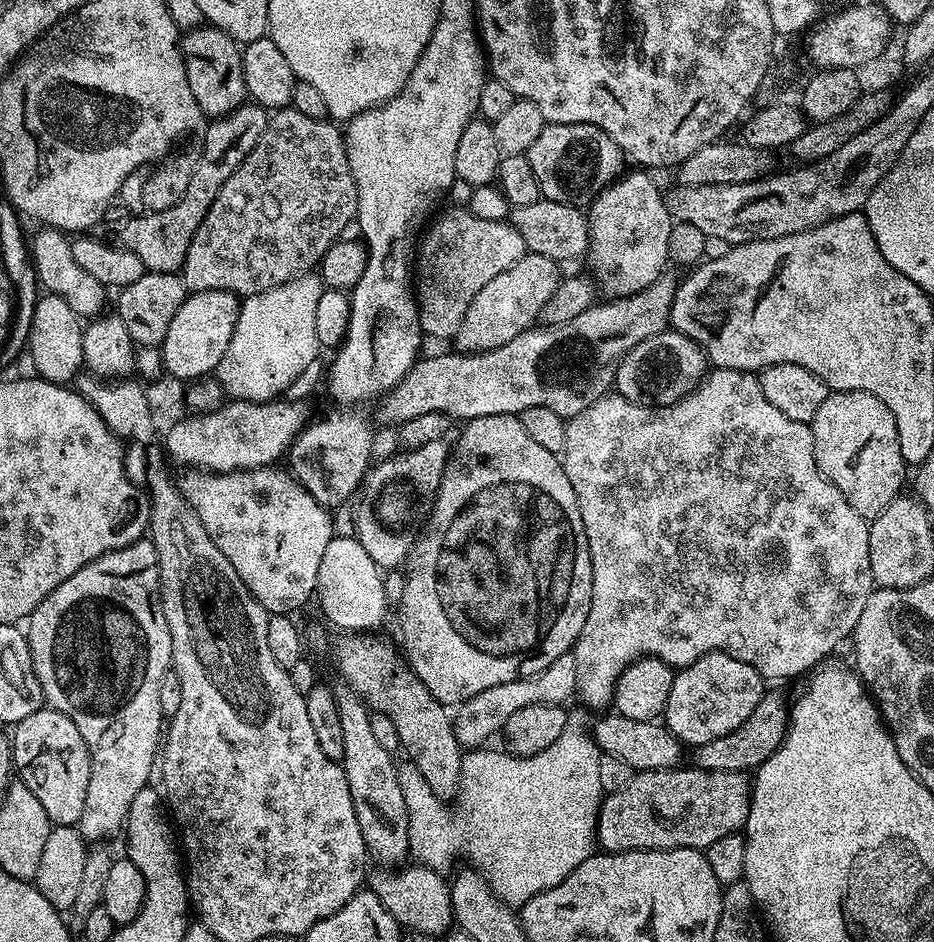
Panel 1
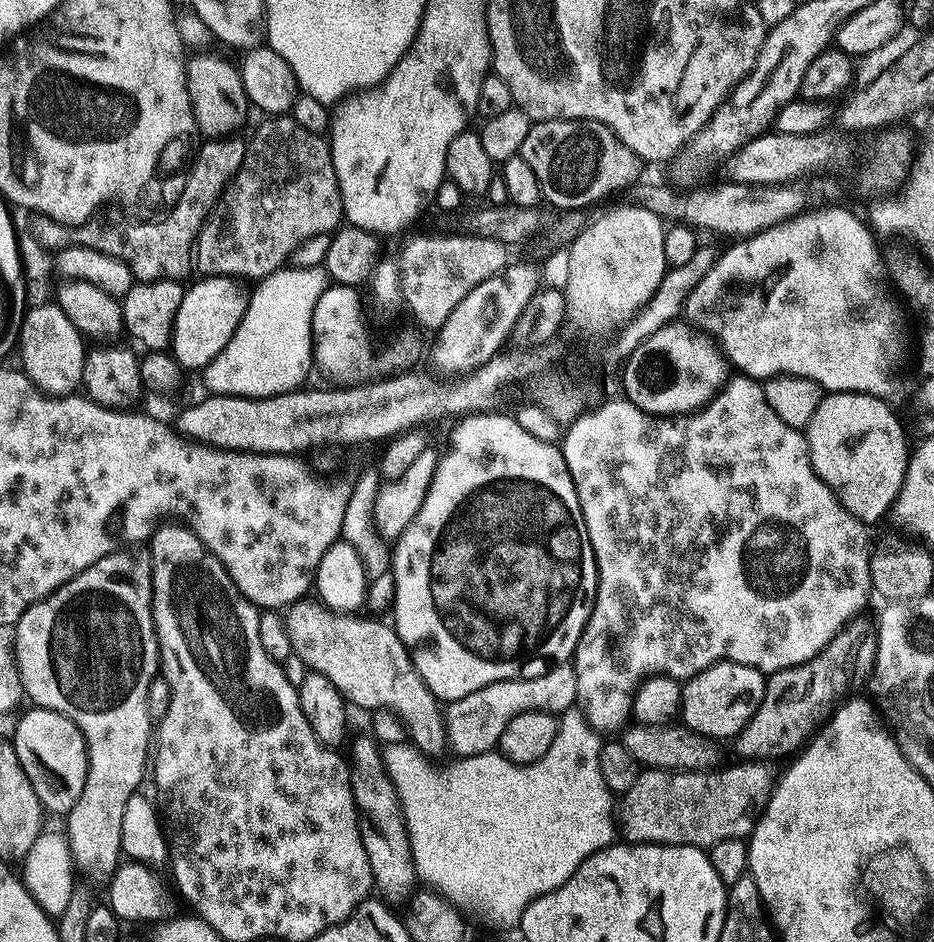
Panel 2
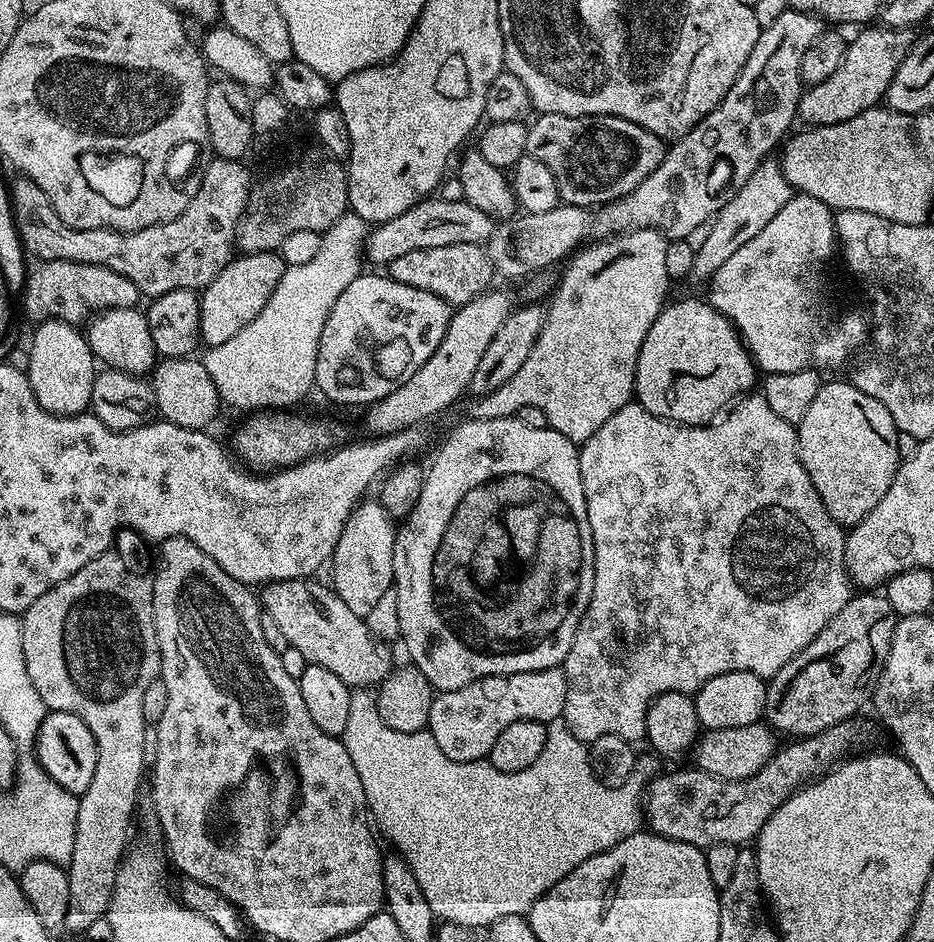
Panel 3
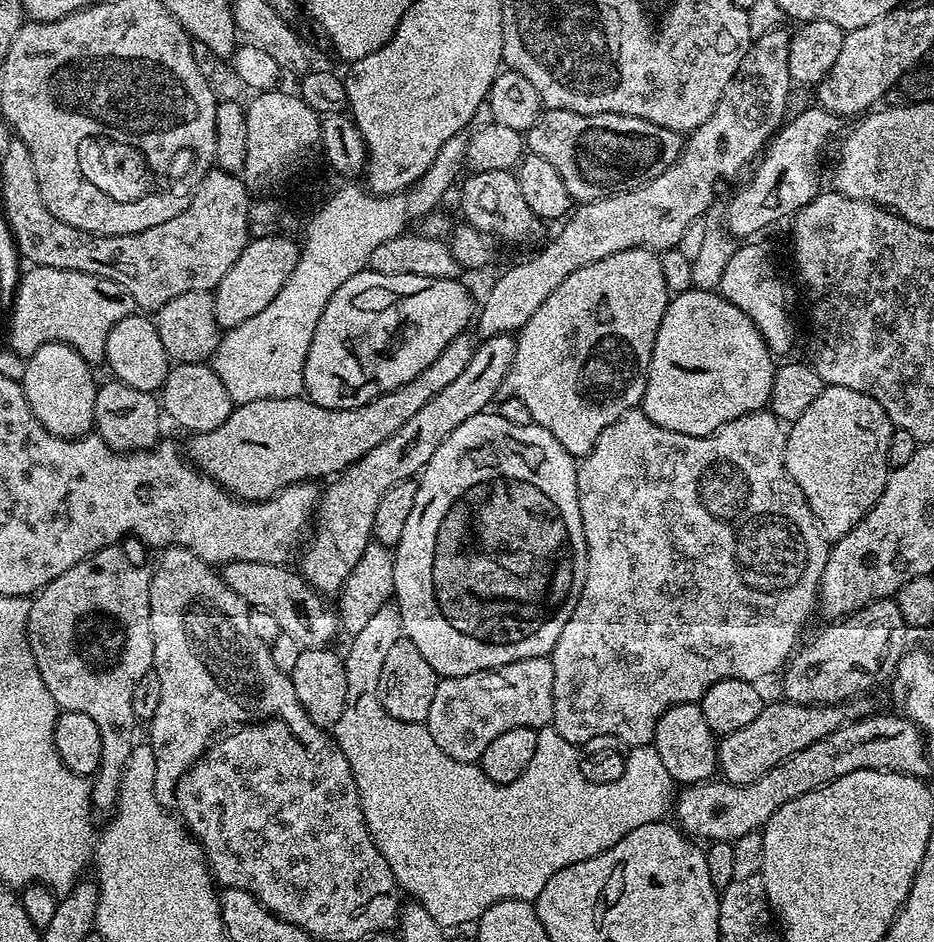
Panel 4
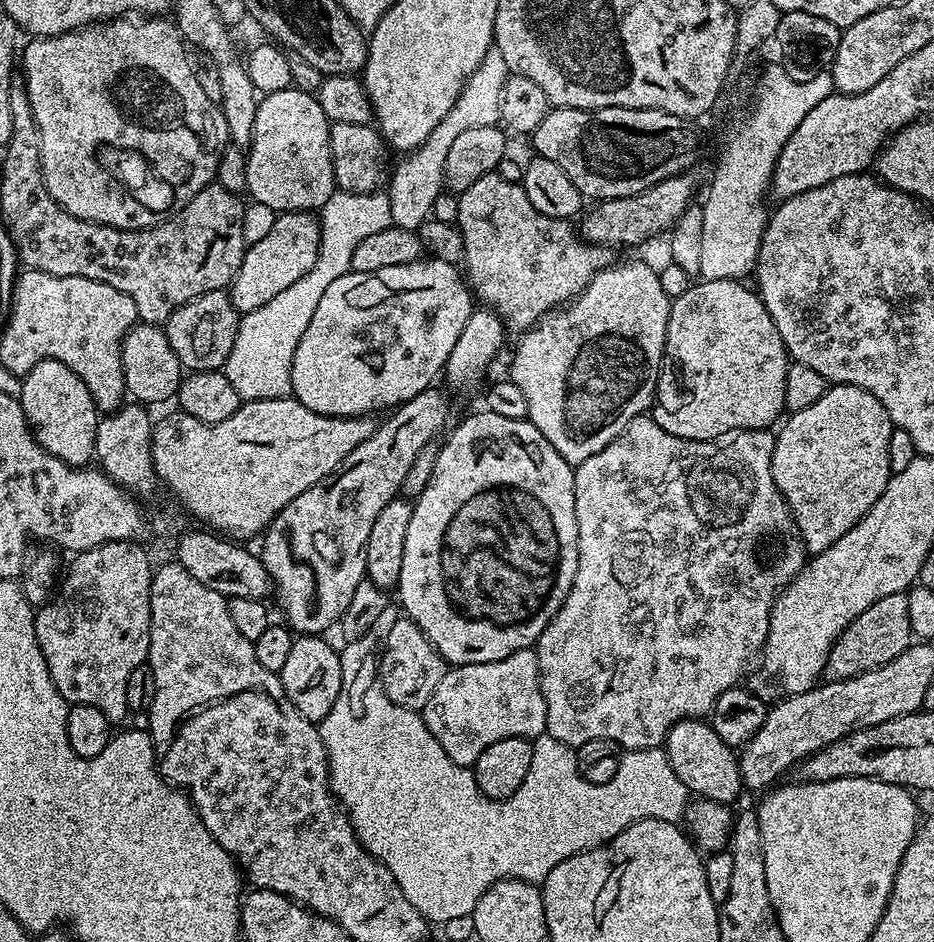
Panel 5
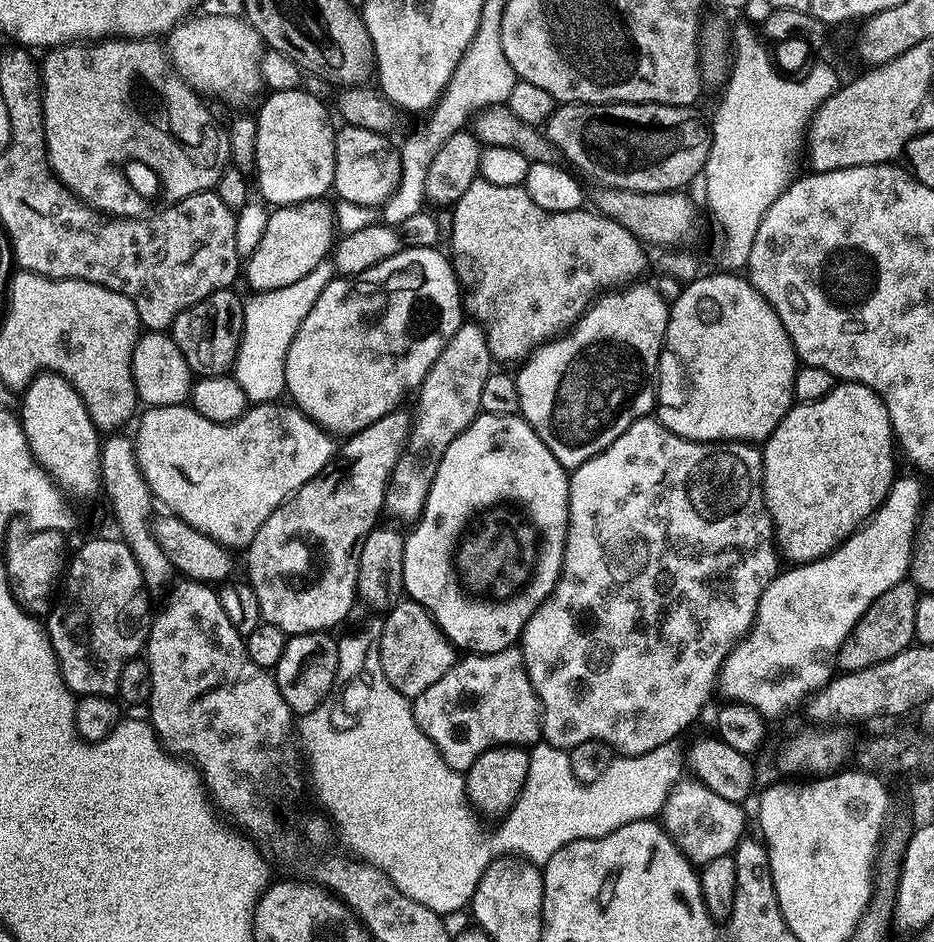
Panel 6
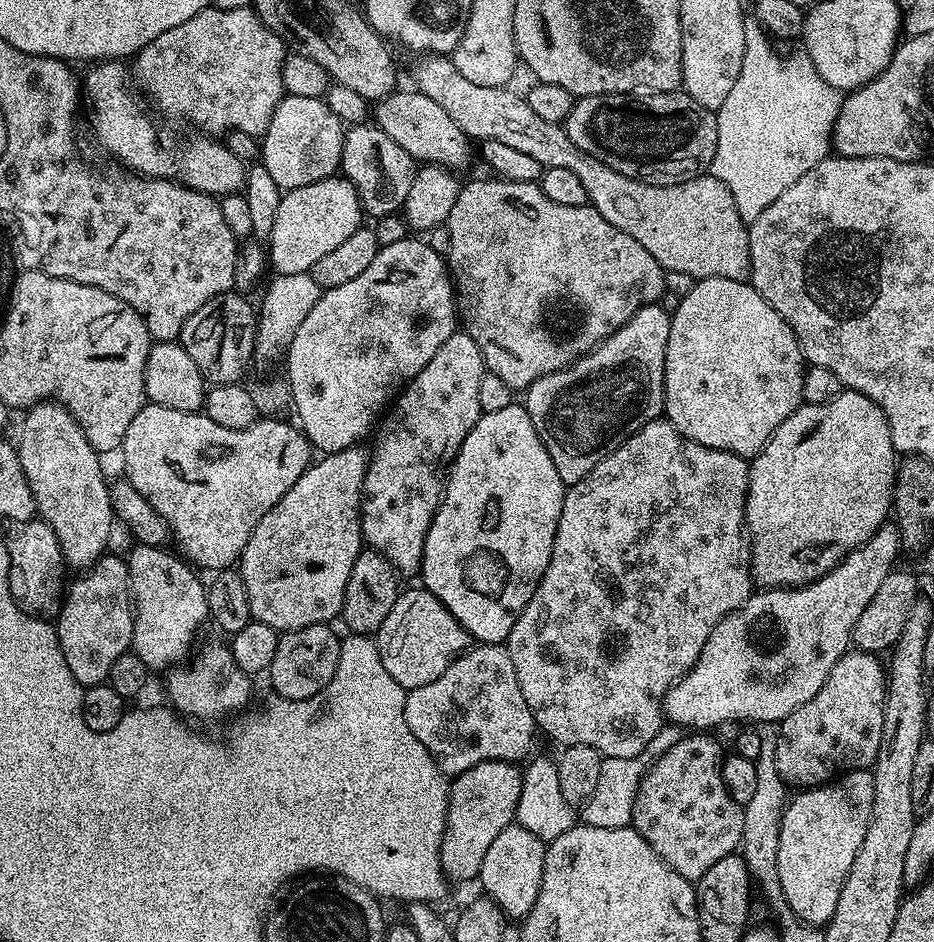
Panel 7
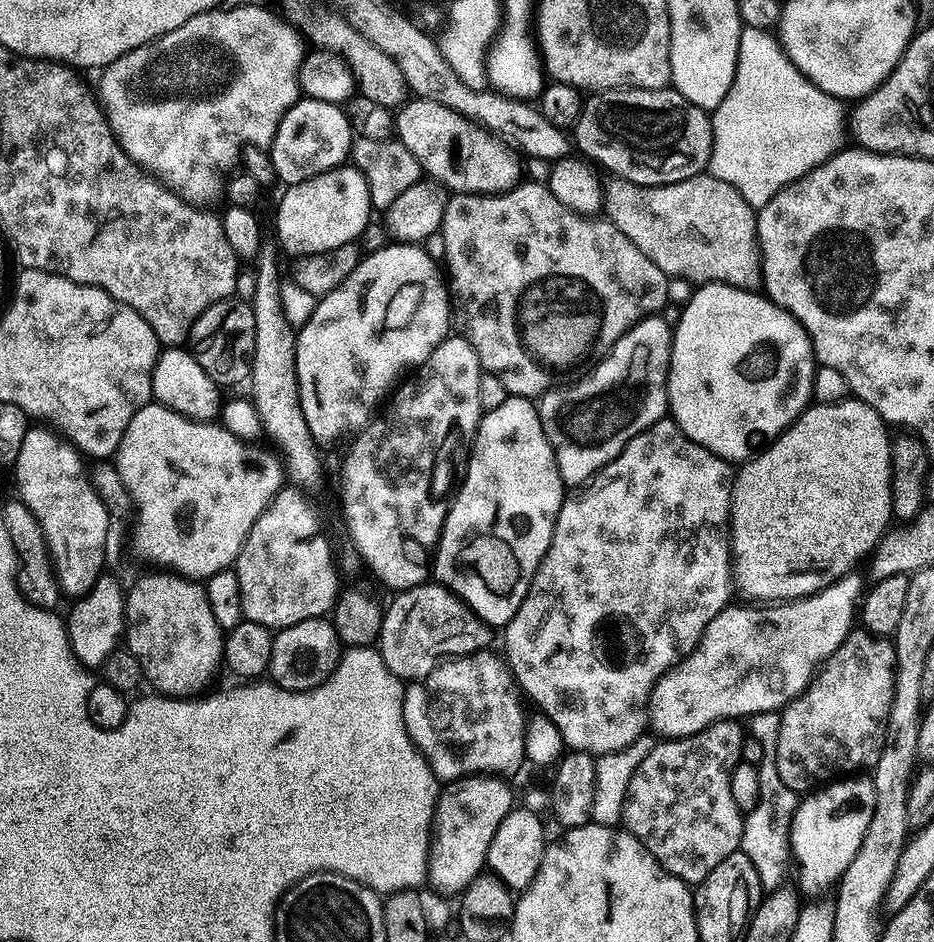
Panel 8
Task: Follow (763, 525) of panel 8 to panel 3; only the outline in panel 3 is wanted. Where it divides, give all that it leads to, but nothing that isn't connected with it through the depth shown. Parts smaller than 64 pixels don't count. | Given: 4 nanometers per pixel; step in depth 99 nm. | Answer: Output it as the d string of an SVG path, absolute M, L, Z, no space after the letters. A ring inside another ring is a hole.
M832 380L829 384L828 381L821 383L814 403L810 405L810 410L806 410L806 418L802 418L802 422L796 429L796 441L802 466L806 470L806 474L810 474L810 482L814 482L814 490L818 490L818 498L822 498L822 506L826 506L830 518L834 518L841 526L851 526L862 522L866 518L866 514L870 514L870 510L874 510L874 506L878 506L878 502L882 502L882 494L886 494L886 490L890 490L890 482L894 482L894 474L900 468L902 459L900 440L902 441L902 436L896 430L894 418L890 418L890 410L886 410L886 406L882 406L882 402L870 398L870 394L862 394L862 390L858 390L851 382L844 381L843 384L840 380Z

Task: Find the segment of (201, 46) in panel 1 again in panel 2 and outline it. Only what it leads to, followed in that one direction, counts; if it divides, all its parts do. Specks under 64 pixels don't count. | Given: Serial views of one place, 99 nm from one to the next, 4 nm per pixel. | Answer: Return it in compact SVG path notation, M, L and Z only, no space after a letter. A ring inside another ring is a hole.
M196 54L196 56L187 61L188 65L188 93L190 94L190 102L194 110L194 118L196 119L197 133L204 135L204 138L232 138L237 135L236 132L248 120L248 112L250 113L250 105L248 95L246 94L246 86L240 77L240 69L234 63L230 64L223 60L220 56L204 56L208 54Z

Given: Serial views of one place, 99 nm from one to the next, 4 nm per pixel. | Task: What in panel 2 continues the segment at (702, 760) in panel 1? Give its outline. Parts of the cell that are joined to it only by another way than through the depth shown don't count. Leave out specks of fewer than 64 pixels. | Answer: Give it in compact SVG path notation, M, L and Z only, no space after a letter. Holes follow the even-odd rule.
M861 614L849 620L843 630L814 658L793 668L771 673L767 677L764 685L764 697L758 710L752 715L750 722L746 722L746 726L734 737L736 752L740 755L737 757L748 762L768 762L771 761L771 756L790 755L789 757L791 757L793 753L807 745L817 729L831 720L832 713L851 693L848 691L855 684L863 685L869 679L872 662L876 659L876 624L873 621L868 621L866 617L867 615Z

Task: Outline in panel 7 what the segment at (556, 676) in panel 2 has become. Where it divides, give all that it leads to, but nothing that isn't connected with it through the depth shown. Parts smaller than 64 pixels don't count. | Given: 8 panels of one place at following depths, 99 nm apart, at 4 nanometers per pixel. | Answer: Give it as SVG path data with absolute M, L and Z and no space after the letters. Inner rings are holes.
M504 644L469 647L467 652L456 657L441 676L434 678L434 682L426 682L426 686L411 689L406 695L404 717L406 726L410 726L410 734L414 734L414 738L426 746L440 771L452 778L470 770L470 766L478 766L478 762L520 762L531 750L532 739L538 736L536 717L522 694L522 686L518 686L518 674Z

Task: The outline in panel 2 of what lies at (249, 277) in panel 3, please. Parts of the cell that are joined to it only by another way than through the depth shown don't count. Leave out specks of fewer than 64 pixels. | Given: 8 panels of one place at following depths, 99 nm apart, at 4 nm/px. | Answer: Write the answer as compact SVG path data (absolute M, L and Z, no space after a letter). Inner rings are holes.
M204 276L193 288L185 287L170 345L171 355L176 357L181 369L203 370L224 349L226 342L234 338L234 330L238 330L238 322L246 314L250 297L249 289L243 287L239 279L230 276Z

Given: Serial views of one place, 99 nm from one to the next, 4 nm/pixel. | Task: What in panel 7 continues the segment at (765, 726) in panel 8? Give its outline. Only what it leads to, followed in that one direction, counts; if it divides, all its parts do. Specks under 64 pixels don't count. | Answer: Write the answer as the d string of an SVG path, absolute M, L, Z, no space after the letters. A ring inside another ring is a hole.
M765 740L761 747L761 753L757 760L757 767L762 769L758 774L757 789L750 798L750 802L744 805L743 838L741 840L740 854L744 857L749 873L753 881L758 882L763 896L771 903L771 910L785 922L793 919L789 903L785 901L780 879L777 872L778 834L780 833L781 814L788 801L787 785L775 771L771 769L776 760L775 741Z

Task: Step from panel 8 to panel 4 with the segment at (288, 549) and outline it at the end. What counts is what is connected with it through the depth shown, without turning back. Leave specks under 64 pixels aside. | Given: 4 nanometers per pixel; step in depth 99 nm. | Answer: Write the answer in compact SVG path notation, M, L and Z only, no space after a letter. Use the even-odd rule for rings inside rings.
M515 335L488 336L481 339L475 354L470 358L470 366L466 366L466 370L462 370L462 374L458 374L458 378L454 378L454 382L450 382L450 386L438 390L438 394L434 394L434 398L430 398L430 402L426 402L422 406L422 410L418 410L418 414L407 419L403 426L398 426L398 430L394 430L394 434L390 434L390 438L386 438L386 442L374 446L374 450L370 450L370 454L366 454L362 458L358 458L358 462L348 465L329 483L333 484L328 489L326 487L323 489L314 516L317 521L321 520L324 523L325 532L320 532L313 538L312 545L305 550L304 557L301 558L300 565L298 565L299 571L310 587L315 588L325 598L335 597L339 593L340 589L344 587L346 578L350 578L354 566L358 564L358 558L362 558L362 550L366 550L366 546L373 543L374 513L378 510L378 502L382 502L382 494L386 494L386 490L390 490L390 486L394 486L400 480L413 479L426 467L430 458L434 458L434 450L438 450L438 446L442 446L442 442L446 442L450 433L458 430L458 426L462 426L462 422L466 422L466 418L485 411L491 405L488 403L492 399L494 399L493 401L497 399L496 391L499 393L503 389L504 379L514 362L515 353Z

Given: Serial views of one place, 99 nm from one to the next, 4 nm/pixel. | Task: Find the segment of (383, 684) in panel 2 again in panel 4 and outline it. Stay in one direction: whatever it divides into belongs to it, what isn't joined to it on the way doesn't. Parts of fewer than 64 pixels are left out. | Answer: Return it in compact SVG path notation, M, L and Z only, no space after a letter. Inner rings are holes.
M235 560L223 565L226 586L247 602L249 609L266 610L277 620L281 632L290 634L306 648L327 648L338 633L338 616L327 599L308 585L299 571L291 572L284 564L270 562L242 562Z

